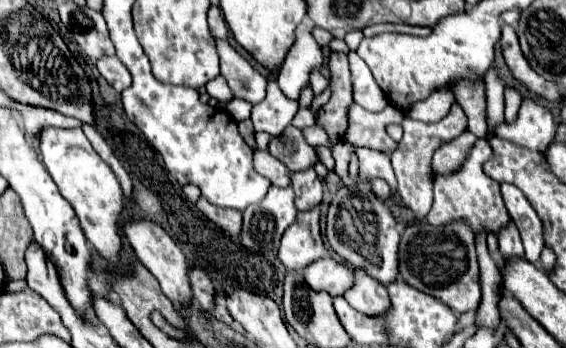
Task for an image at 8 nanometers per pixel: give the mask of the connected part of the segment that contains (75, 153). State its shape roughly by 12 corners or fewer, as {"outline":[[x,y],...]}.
{"outline":[[81,128],[41,130],[41,156],[85,238],[121,250],[125,198]]}

